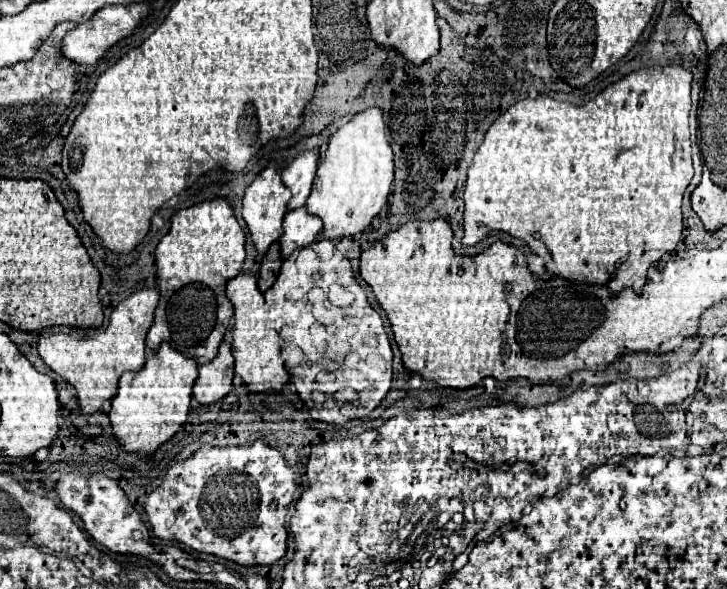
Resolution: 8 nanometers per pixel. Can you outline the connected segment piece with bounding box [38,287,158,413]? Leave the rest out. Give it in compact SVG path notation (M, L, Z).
M144 287L114 307L110 323L104 327L102 333L54 333L40 337L40 357L52 371L56 371L62 379L76 387L82 413L96 413L106 399L112 399L118 389L118 379L124 371L142 369L142 365L146 363L146 333L152 325L156 305L158 289Z

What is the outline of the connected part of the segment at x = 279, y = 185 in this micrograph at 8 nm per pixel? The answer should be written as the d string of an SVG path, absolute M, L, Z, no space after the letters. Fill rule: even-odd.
M268 163L256 177L254 181L248 185L244 199L242 199L242 217L248 225L250 237L256 245L256 249L260 253L266 253L266 249L270 247L272 241L278 241L282 237L282 219L288 211L288 201L290 201L290 193L288 187L282 183L280 177L280 169L276 163Z

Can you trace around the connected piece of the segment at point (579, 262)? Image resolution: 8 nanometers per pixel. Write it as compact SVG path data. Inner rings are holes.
M676 57L676 63L670 61L668 65L654 65L644 67L638 71L628 73L616 83L610 83L604 91L600 91L594 99L590 99L586 105L576 107L568 101L552 99L546 93L540 93L536 99L524 97L510 105L490 127L488 133L478 147L474 161L468 169L468 181L464 189L464 237L462 245L474 245L482 237L486 237L490 231L508 231L514 237L524 239L534 253L544 257L546 269L552 275L560 275L570 281L590 281L596 285L606 285L616 295L624 287L636 289L636 293L642 293L642 287L646 283L646 271L650 265L654 265L666 251L674 251L680 235L682 235L682 195L688 183L692 181L694 169L692 169L692 153L690 153L690 131L688 131L688 111L690 111L690 83L692 73L684 67L680 57Z

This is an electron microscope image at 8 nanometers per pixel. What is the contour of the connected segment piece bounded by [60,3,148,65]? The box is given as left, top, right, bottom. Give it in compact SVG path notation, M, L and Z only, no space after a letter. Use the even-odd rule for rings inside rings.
M136 3L136 5L106 5L104 9L96 11L92 19L76 25L74 29L70 29L64 39L62 39L62 53L64 57L68 57L72 63L78 65L94 65L108 47L112 47L114 43L118 43L120 39L128 37L132 33L132 29L140 23L140 19L148 13L148 5L146 3Z

